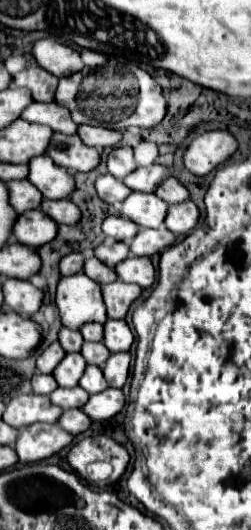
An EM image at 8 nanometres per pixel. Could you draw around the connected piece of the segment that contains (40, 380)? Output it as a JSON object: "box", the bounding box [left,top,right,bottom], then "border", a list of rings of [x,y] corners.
{"box":[32,373,58,395],"border":[[[38,373],[36,377],[32,377],[32,387],[34,387],[36,395],[50,395],[58,387],[58,383],[56,383],[56,379],[52,375]]]}

